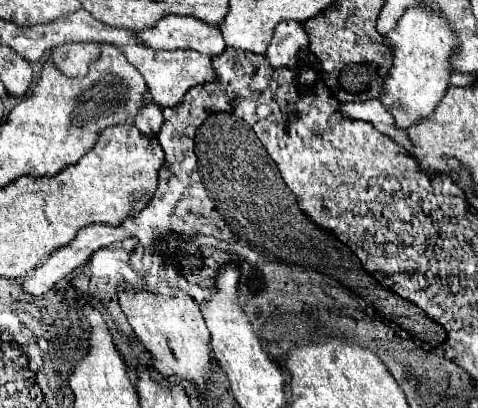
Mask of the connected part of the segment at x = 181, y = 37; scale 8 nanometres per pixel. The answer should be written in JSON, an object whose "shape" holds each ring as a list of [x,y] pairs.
{"shape":[[[165,16],[155,28],[137,32],[151,48],[159,50],[197,50],[205,56],[215,56],[225,50],[225,40],[219,26],[211,26],[193,16]]]}

